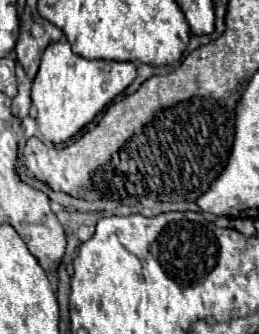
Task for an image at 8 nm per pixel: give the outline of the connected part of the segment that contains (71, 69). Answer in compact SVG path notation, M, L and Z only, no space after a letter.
M67 39L51 43L39 65L39 73L33 79L31 99L37 109L37 125L45 139L53 143L63 143L79 133L95 115L109 105L121 91L125 91L137 77L135 63L119 61L89 61L71 51Z

